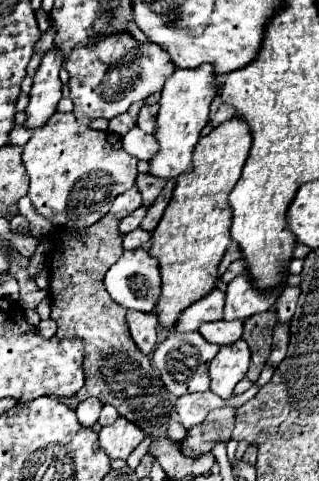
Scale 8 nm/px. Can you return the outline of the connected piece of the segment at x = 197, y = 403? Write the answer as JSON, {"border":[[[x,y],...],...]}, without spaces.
{"border":[[[251,386],[247,392],[243,392],[241,396],[231,396],[227,400],[219,398],[213,392],[203,392],[203,394],[187,394],[183,398],[177,400],[174,409],[179,416],[183,426],[189,430],[197,424],[201,424],[205,420],[205,416],[215,410],[215,408],[239,408],[245,402],[249,402],[255,394],[257,394],[257,386]]]}

